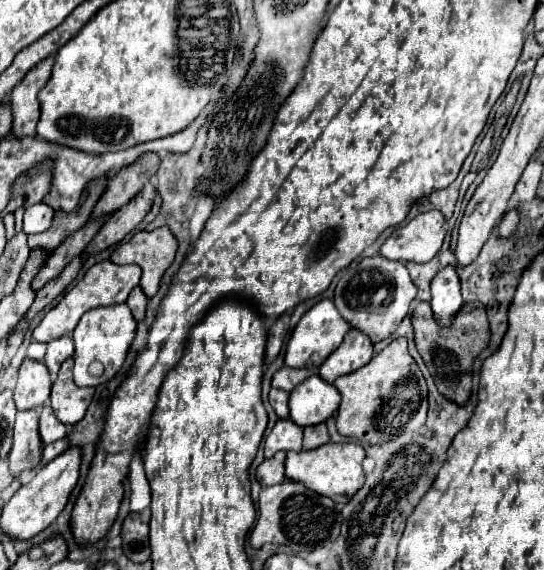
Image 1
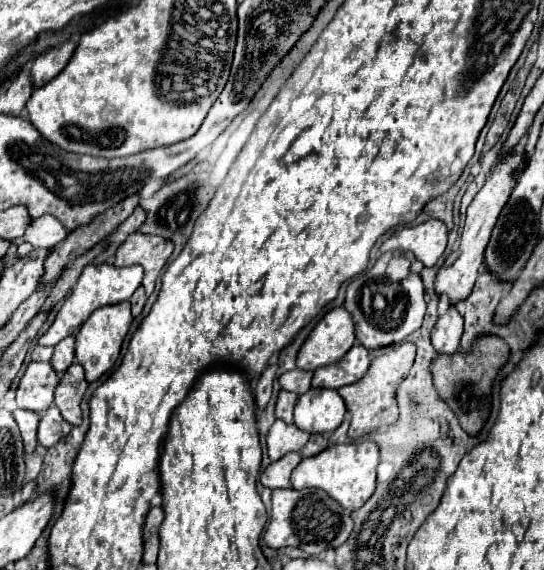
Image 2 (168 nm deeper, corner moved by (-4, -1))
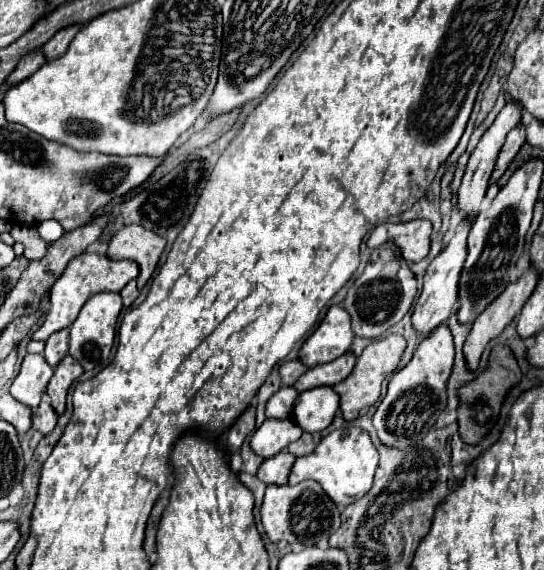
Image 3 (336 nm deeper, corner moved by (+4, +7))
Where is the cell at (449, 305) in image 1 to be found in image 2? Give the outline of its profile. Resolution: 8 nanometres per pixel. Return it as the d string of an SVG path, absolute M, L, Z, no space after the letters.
M449 306L447 314L441 316L431 332L431 344L437 354L459 352L459 342L463 334L463 318L455 306Z

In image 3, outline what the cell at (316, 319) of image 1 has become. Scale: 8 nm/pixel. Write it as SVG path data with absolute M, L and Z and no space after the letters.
M333 304L323 316L321 324L303 342L299 350L299 360L307 368L335 360L337 356L349 350L353 338L355 336L351 332L351 320L347 310L343 306Z

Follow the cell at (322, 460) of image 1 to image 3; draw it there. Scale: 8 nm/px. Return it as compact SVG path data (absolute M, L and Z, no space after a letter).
M349 426L343 430L329 432L311 454L297 458L291 468L291 474L289 474L289 484L295 486L303 480L315 480L323 486L327 496L331 496L331 500L335 500L335 504L347 506L369 492L369 488L373 484L377 460L379 460L379 454L377 454L377 448L373 446L369 434L361 428Z

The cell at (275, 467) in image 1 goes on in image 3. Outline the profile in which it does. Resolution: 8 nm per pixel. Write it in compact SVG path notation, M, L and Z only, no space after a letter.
M283 450L283 452L263 460L263 464L257 470L257 478L263 484L279 484L279 486L287 484L287 476L291 472L293 462L295 462L295 456L287 450Z

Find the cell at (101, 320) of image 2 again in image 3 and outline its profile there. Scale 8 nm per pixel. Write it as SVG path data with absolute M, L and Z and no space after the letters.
M99 293L91 296L85 306L81 308L77 320L71 326L71 338L69 338L69 354L83 366L83 370L93 370L101 362L105 362L111 354L113 340L115 340L115 328L117 318L122 311L123 303L119 293Z

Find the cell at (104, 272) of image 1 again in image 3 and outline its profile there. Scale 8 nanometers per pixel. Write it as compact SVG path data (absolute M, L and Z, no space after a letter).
M89 252L75 256L67 264L67 268L59 276L59 280L53 284L51 300L49 300L49 310L45 314L43 324L33 334L33 338L35 340L47 340L53 332L69 328L75 322L79 310L83 308L83 304L87 302L89 296L99 294L99 292L121 292L121 288L129 280L137 278L137 274L139 274L139 266L133 260L121 260L119 262L119 260L111 260L107 256L101 256L101 254L89 254Z

